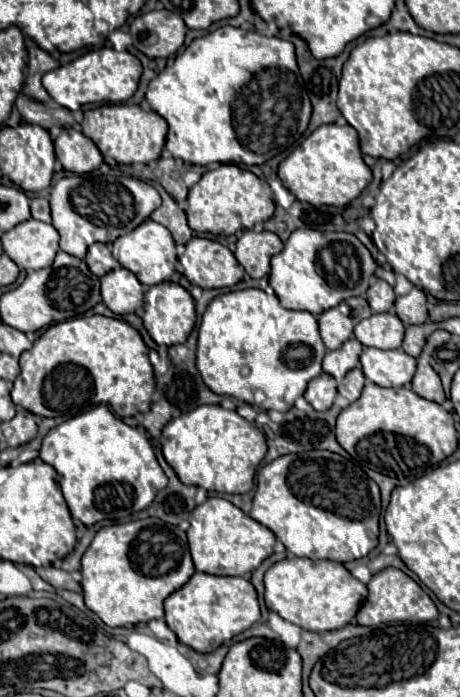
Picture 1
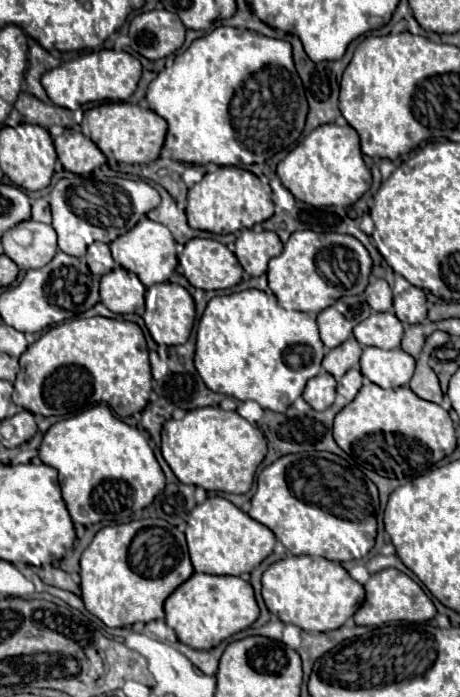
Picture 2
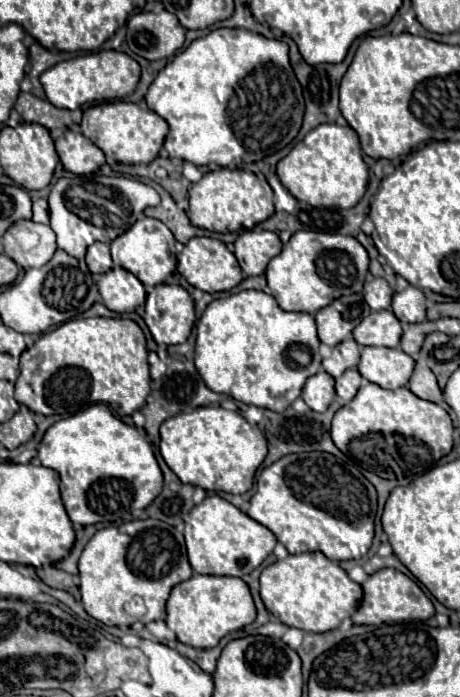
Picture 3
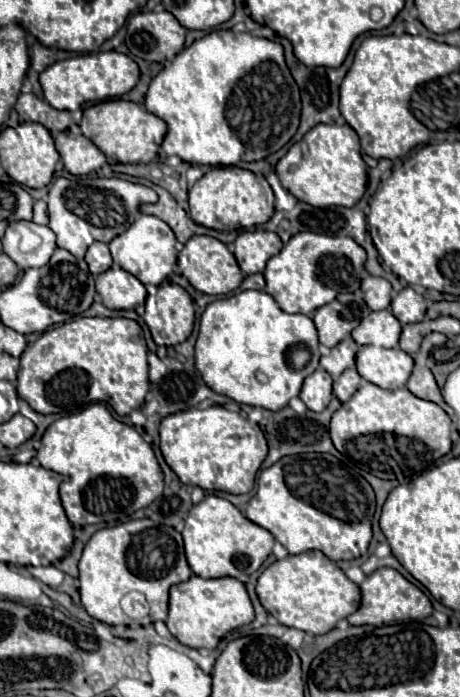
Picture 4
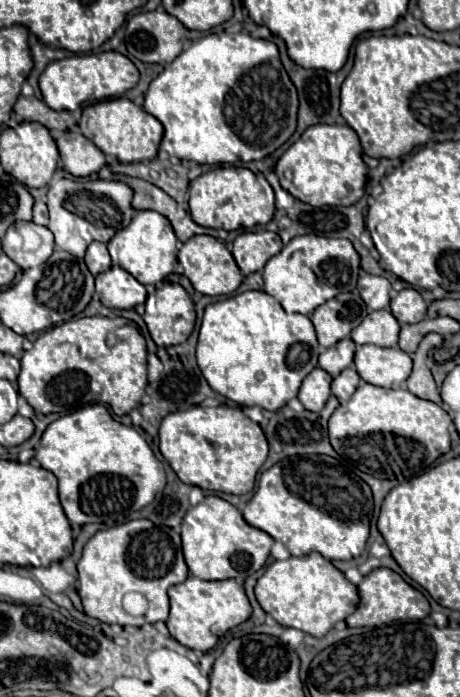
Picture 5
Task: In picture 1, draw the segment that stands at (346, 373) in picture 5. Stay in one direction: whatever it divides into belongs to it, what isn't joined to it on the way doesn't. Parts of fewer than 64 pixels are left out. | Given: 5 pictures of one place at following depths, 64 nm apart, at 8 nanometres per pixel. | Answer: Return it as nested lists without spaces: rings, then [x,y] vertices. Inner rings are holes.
[[[352,368],[352,370],[344,376],[344,380],[340,382],[338,392],[340,392],[346,400],[354,402],[354,400],[360,398],[364,384],[366,384],[366,378],[364,378],[362,370],[360,370],[360,368]]]

